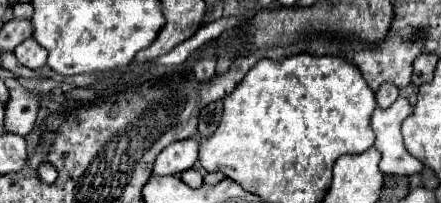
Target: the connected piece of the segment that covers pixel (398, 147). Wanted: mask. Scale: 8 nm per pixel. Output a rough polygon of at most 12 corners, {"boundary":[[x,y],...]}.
{"boundary":[[406,98],[372,114],[380,172],[412,176],[424,166],[404,148],[400,126]]}

